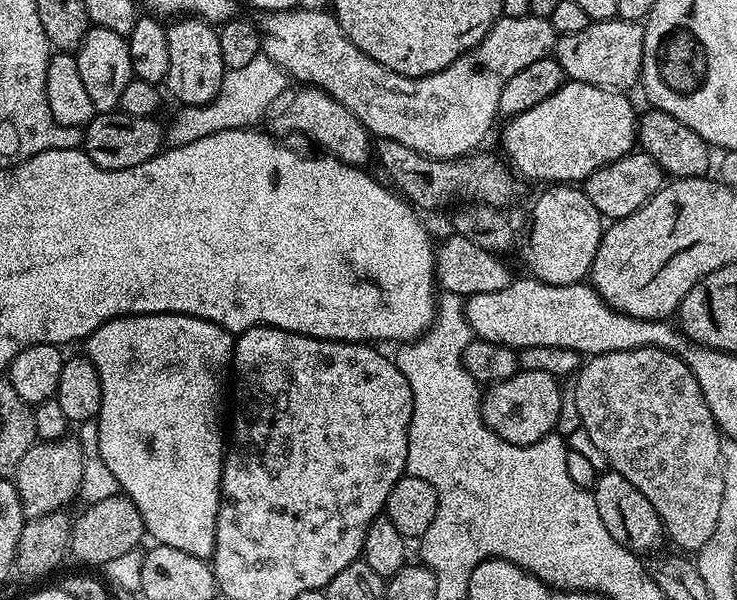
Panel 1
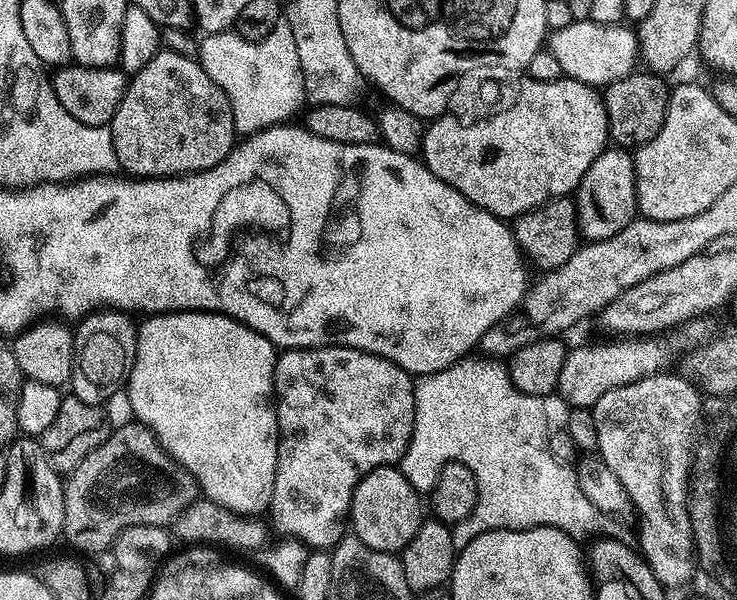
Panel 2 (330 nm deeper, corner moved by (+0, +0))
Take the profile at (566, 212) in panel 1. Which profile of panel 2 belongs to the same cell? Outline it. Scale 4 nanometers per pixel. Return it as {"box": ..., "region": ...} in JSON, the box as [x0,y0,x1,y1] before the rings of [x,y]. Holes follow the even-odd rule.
{"box":[574,146,637,241],"region":[[[609,146],[602,155],[586,170],[582,182],[576,187],[574,199],[576,202],[576,226],[579,235],[585,241],[605,240],[622,231],[631,220],[637,219],[636,206],[636,175],[632,165],[633,153],[619,146]]]}

